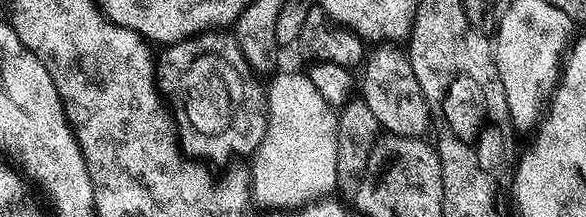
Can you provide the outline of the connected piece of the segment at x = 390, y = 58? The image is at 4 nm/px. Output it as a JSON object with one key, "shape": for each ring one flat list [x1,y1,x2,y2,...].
{"shape":[[381,44,368,53,361,70,363,78,359,80,361,100,374,113,386,133,399,137,422,137,431,126,429,106,419,88,408,55,399,49,393,44]]}

